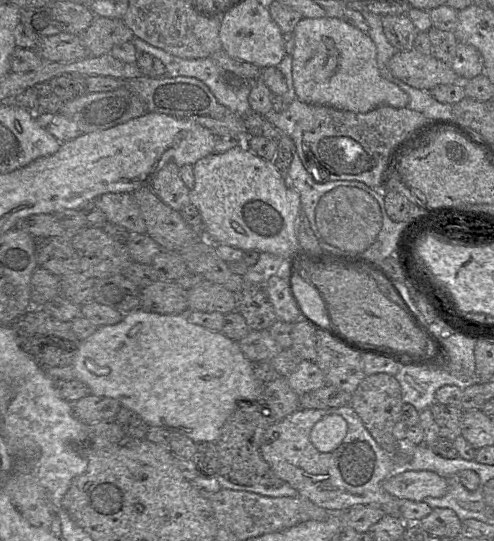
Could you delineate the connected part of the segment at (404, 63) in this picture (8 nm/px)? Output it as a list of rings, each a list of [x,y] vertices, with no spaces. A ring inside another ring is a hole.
[[[414,49],[398,50],[389,60],[389,70],[402,82],[425,91],[431,90],[438,84],[452,84],[460,81],[450,64],[444,63],[433,55],[424,55]]]

